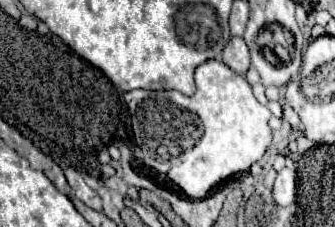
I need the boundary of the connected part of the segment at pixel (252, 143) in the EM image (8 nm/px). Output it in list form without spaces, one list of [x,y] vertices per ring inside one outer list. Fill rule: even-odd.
[[[206,60],[196,68],[196,94],[184,96],[178,90],[130,90],[124,94],[124,100],[130,110],[130,122],[136,146],[142,150],[142,160],[166,174],[174,184],[178,184],[190,198],[206,198],[206,194],[222,180],[232,174],[248,172],[254,162],[258,162],[266,148],[272,142],[272,130],[268,126],[268,118],[272,116],[270,110],[260,104],[250,84],[244,76],[230,70],[220,60]]]

